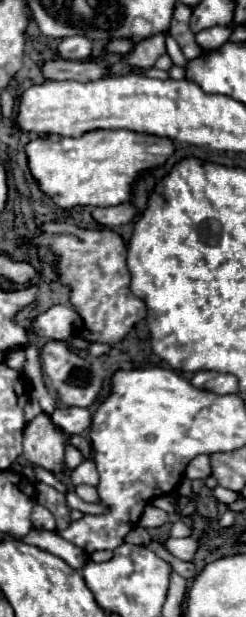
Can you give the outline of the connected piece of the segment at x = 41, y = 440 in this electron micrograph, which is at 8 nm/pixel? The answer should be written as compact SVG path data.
M38 414L24 428L24 450L22 456L32 466L42 466L52 474L60 476L64 470L64 448L66 434L50 420L48 414Z

